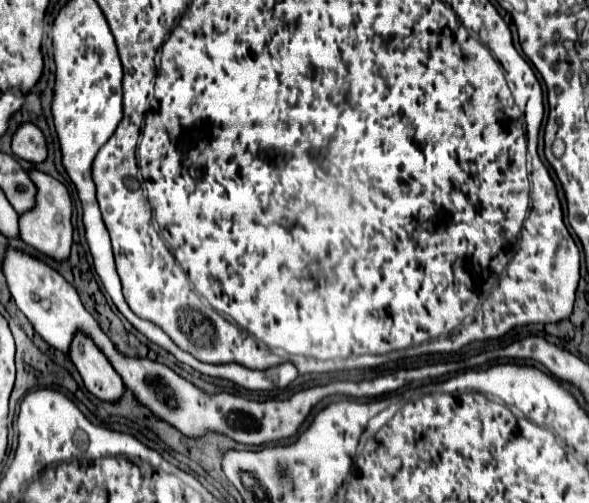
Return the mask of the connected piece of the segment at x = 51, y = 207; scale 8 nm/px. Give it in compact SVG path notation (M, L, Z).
M33 170L29 172L29 176L37 184L37 208L33 208L33 212L27 212L19 218L21 238L25 244L53 258L55 262L65 262L71 254L71 244L73 244L73 224L71 224L73 208L71 208L69 192L59 180L55 180L49 174Z

